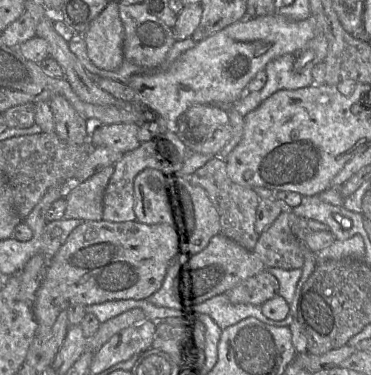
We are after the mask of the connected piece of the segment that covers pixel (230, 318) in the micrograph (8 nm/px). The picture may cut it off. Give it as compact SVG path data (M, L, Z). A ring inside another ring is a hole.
M226 294L217 295L205 302L194 305L189 310L210 316L220 329L224 330L247 317L254 317L268 325L270 319L261 311L261 306L252 304L233 304Z

